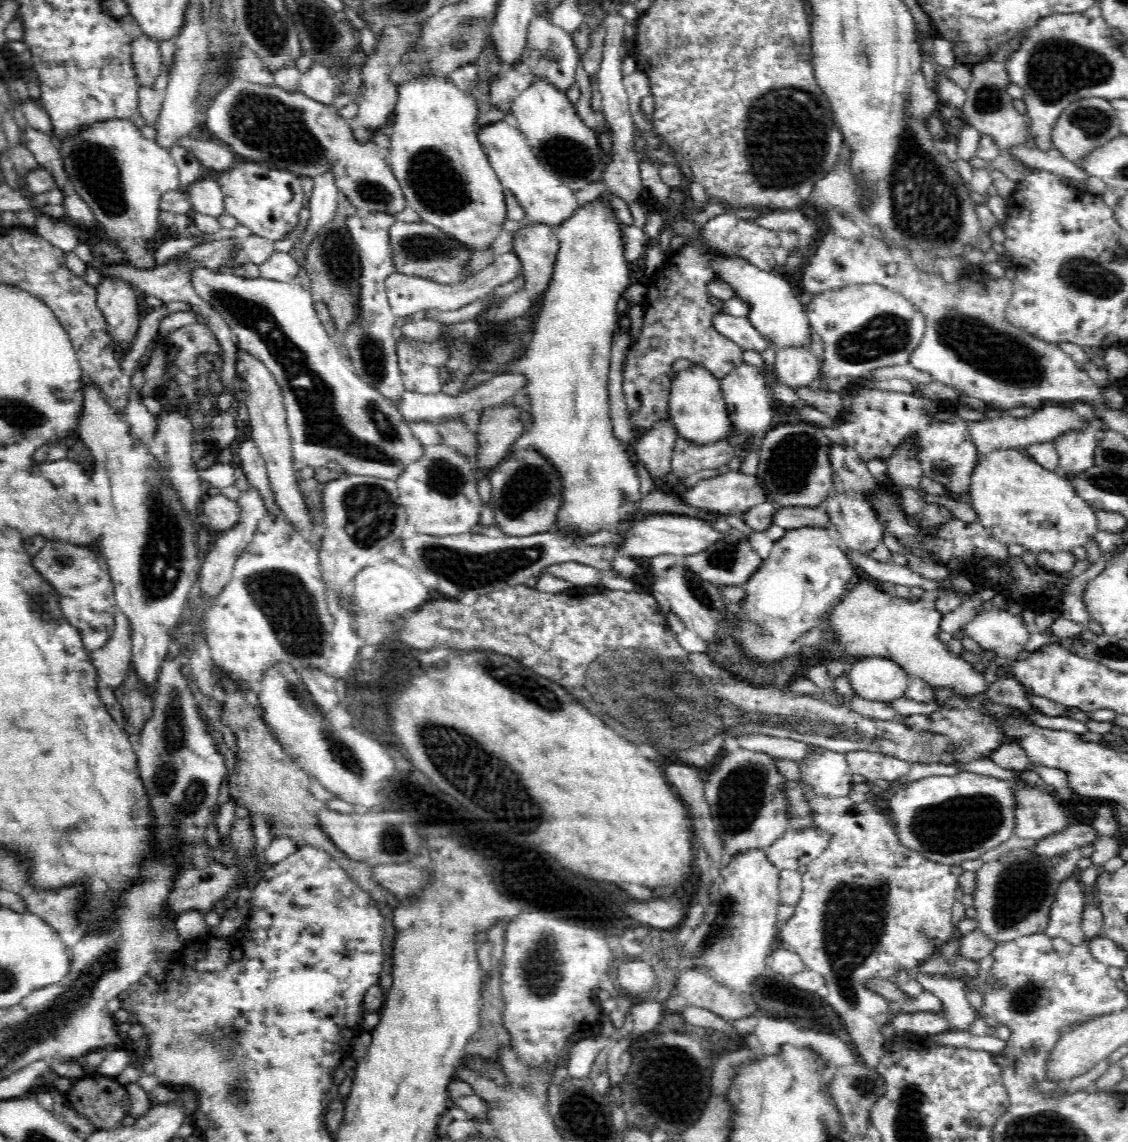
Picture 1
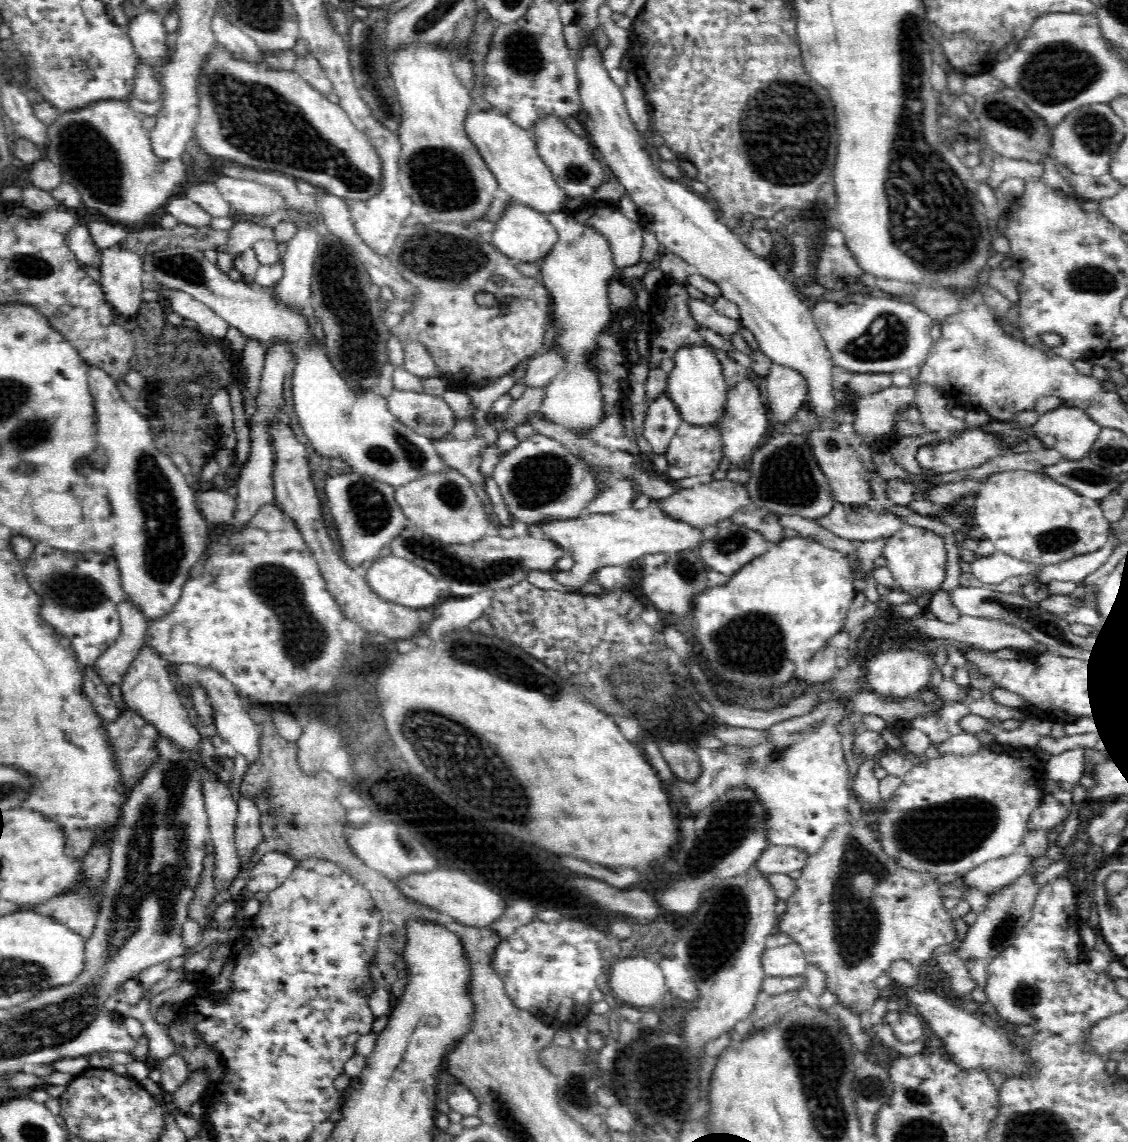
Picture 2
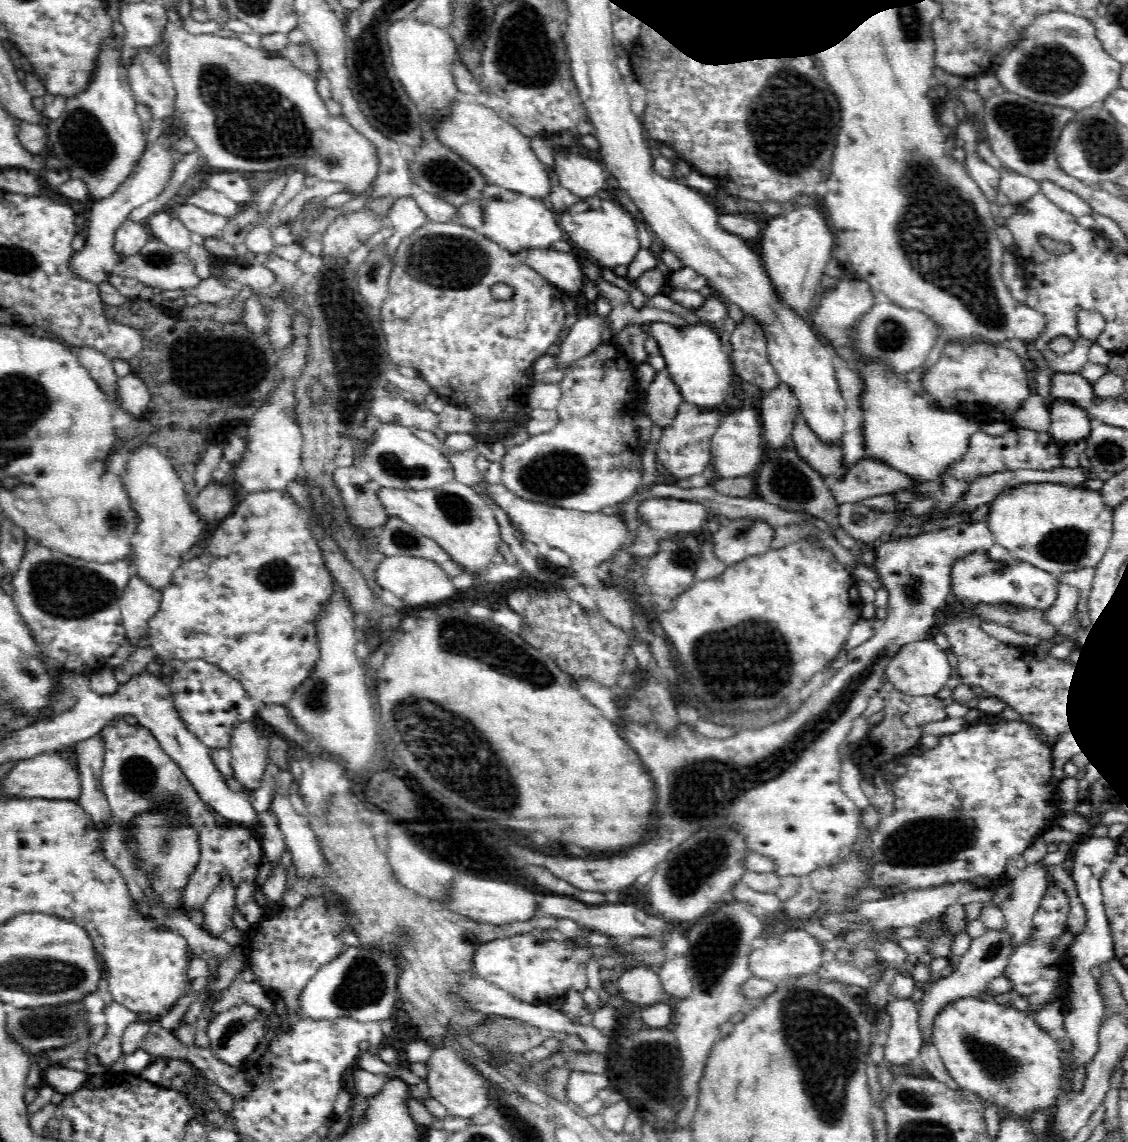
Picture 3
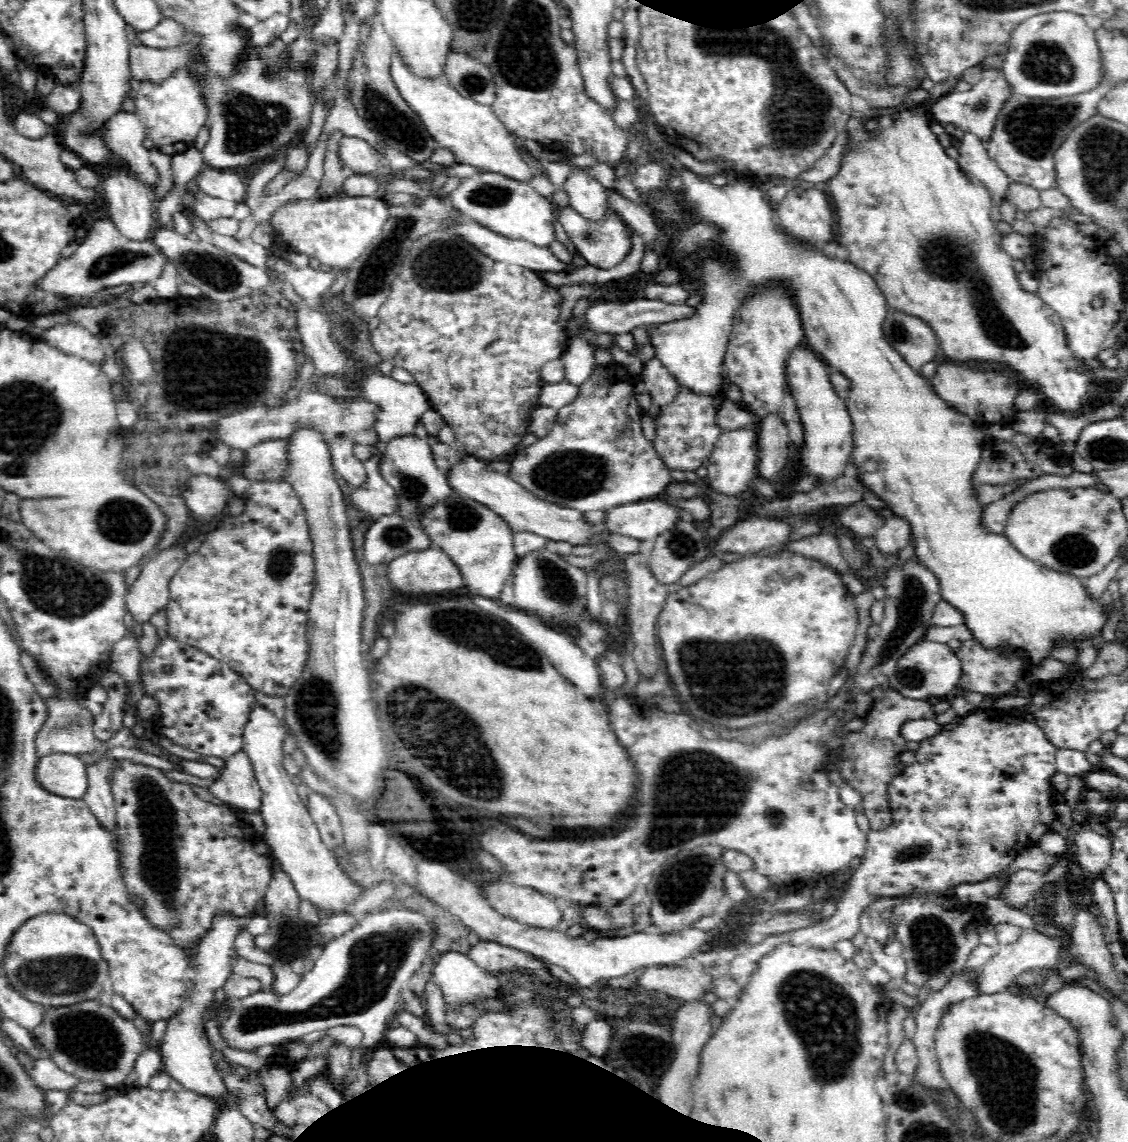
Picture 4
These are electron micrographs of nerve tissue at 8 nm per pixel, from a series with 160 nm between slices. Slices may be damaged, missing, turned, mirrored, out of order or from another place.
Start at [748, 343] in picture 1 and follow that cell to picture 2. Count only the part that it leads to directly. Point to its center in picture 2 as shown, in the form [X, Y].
[702, 310]

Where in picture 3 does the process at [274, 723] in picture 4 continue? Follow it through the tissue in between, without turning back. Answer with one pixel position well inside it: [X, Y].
[309, 861]

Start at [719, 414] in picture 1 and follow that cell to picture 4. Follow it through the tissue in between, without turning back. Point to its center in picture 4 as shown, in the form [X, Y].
[918, 455]

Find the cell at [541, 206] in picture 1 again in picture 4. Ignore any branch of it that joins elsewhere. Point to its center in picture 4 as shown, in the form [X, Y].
[471, 131]

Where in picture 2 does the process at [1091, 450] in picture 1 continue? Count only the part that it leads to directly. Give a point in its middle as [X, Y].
[1068, 430]

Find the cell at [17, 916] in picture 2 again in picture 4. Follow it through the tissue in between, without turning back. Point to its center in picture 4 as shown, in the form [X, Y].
[51, 959]

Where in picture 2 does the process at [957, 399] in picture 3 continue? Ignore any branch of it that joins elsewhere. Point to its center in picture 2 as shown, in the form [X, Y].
[976, 359]

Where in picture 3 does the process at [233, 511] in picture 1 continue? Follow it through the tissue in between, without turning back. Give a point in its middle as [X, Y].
[215, 503]

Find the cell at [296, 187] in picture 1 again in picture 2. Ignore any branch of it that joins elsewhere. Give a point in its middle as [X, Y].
[245, 196]

